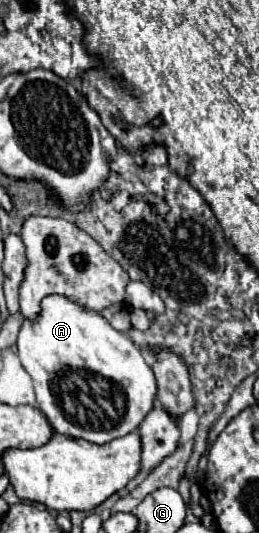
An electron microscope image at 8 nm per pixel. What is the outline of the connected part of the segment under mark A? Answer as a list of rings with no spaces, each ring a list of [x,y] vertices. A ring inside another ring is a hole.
[[[48,296],[46,300],[42,300],[42,312],[40,312],[38,320],[22,322],[22,328],[18,334],[18,356],[22,360],[22,366],[34,380],[36,400],[38,400],[40,410],[44,412],[48,422],[54,426],[54,432],[58,432],[58,434],[82,438],[92,444],[106,444],[114,438],[120,438],[120,436],[126,436],[126,434],[138,430],[140,422],[154,408],[154,400],[156,400],[156,392],[158,392],[156,376],[154,376],[152,368],[146,364],[140,348],[132,342],[132,338],[126,332],[114,330],[102,318],[102,314],[82,310],[74,302],[66,300],[64,296]],[[68,372],[78,372],[78,374],[86,372],[100,386],[98,388],[100,394],[92,392],[92,396],[82,394],[86,398],[80,398],[76,388],[58,388],[56,382],[60,382],[60,380],[56,380],[56,378],[66,376]]]

